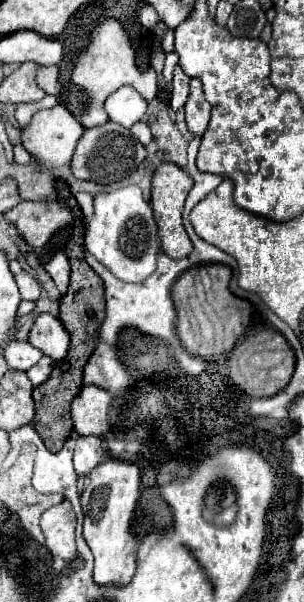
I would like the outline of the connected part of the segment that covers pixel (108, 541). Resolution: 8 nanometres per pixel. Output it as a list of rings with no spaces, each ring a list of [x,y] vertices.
[[[108,460],[92,472],[92,476],[80,476],[78,478],[78,488],[80,488],[80,502],[82,502],[82,512],[84,512],[84,540],[90,546],[94,554],[94,572],[92,578],[98,586],[126,586],[130,584],[134,572],[136,572],[136,552],[140,540],[134,536],[130,522],[134,516],[136,502],[140,498],[140,468],[132,462],[122,462],[122,460]]]

